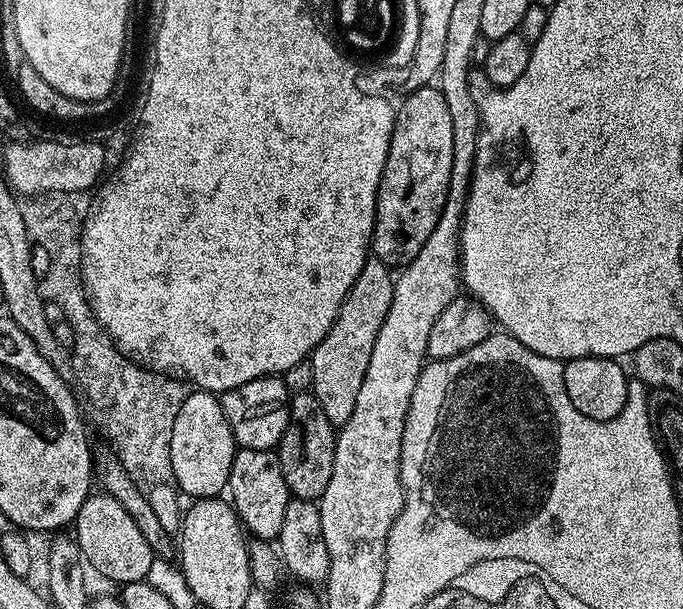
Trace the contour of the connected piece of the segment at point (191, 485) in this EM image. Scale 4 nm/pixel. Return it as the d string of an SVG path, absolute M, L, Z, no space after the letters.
M189 391L186 402L182 402L182 410L178 410L178 418L174 418L174 434L170 434L171 479L174 481L175 487L185 497L188 495L188 498L219 497L227 489L230 466L234 462L237 451L236 439L230 430L230 422L226 422L226 414L222 414L219 399L211 392Z

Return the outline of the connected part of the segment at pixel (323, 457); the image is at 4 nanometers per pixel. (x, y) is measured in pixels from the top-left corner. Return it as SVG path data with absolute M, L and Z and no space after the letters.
M311 390L295 393L289 399L288 408L290 422L278 445L282 478L286 478L288 491L295 499L319 501L326 486L330 486L330 473L334 471L338 428L330 422L330 418L326 418L322 406L318 406L318 398Z

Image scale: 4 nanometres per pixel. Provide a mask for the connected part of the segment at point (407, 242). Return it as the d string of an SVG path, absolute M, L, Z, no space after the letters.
M439 87L413 88L407 94L395 109L390 150L376 191L376 221L370 245L371 255L393 270L418 258L418 250L426 246L426 238L438 226L454 162L454 125Z

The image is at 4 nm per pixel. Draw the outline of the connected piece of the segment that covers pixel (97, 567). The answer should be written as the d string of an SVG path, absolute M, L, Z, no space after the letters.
M90 494L86 502L82 502L82 510L78 510L75 528L74 541L92 572L94 570L98 575L113 580L116 586L148 579L154 549L150 542L146 542L146 538L142 538L138 522L134 522L130 514L126 514L126 506L122 506L122 502L103 494Z

